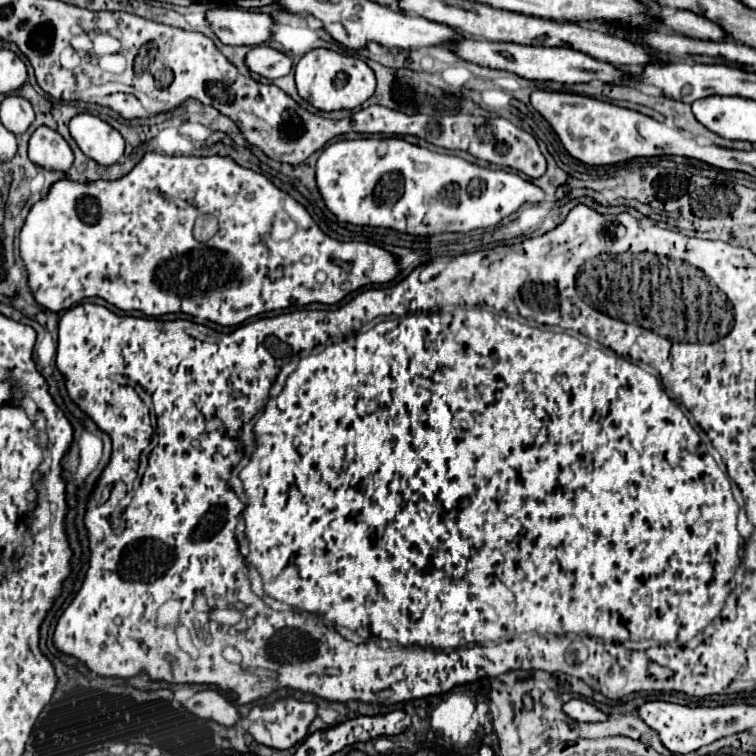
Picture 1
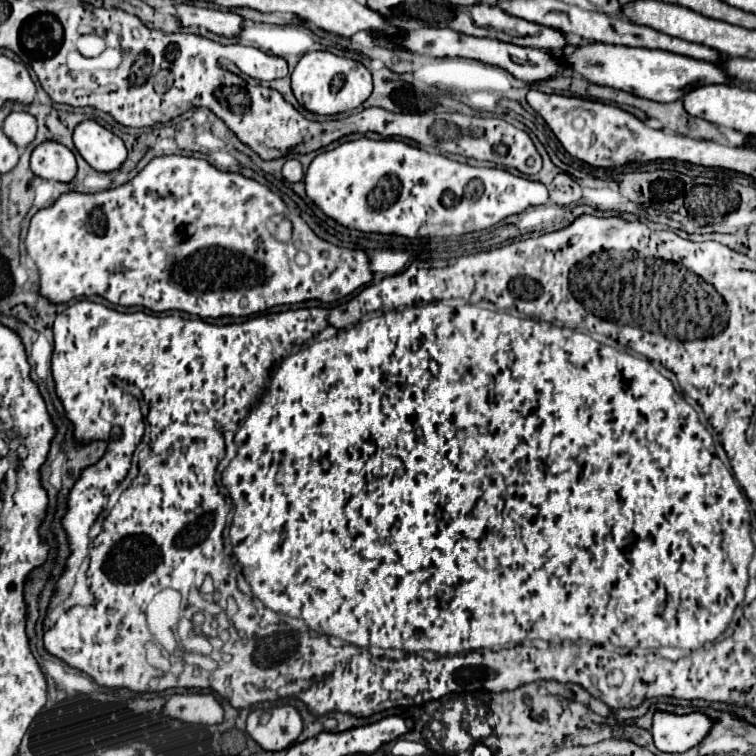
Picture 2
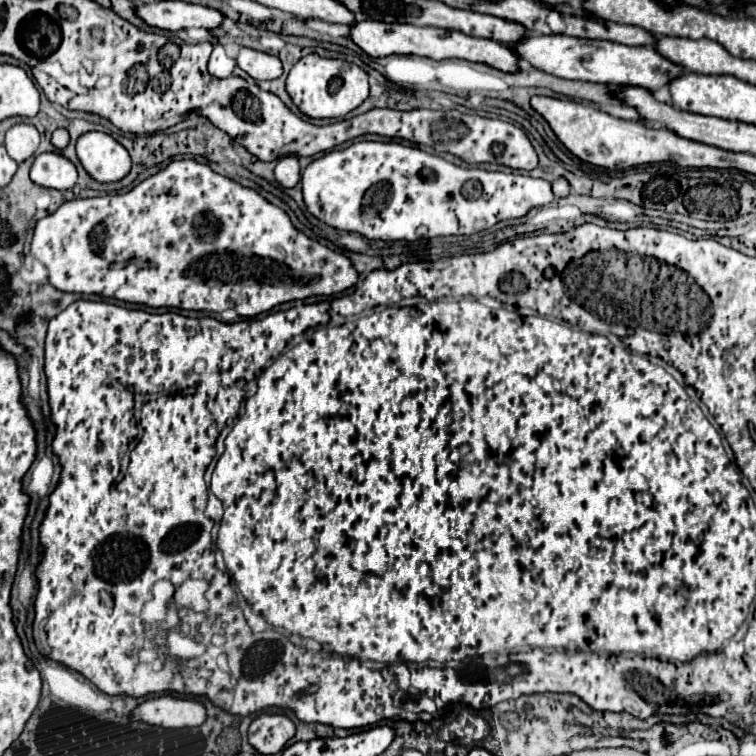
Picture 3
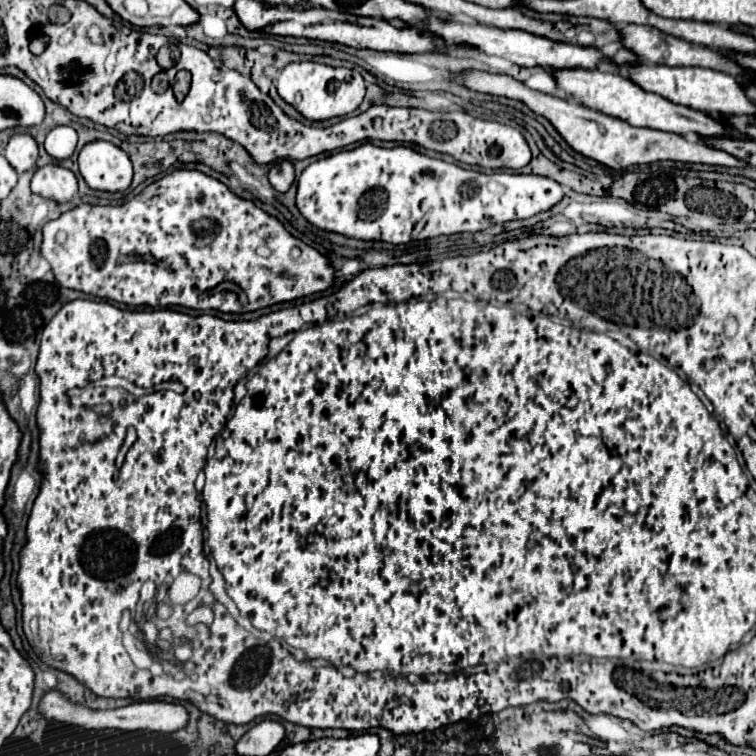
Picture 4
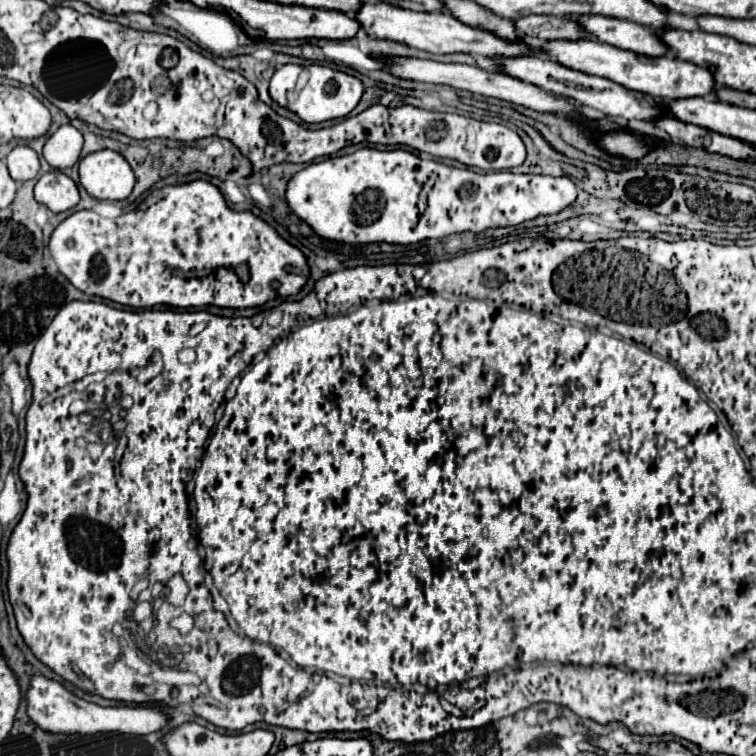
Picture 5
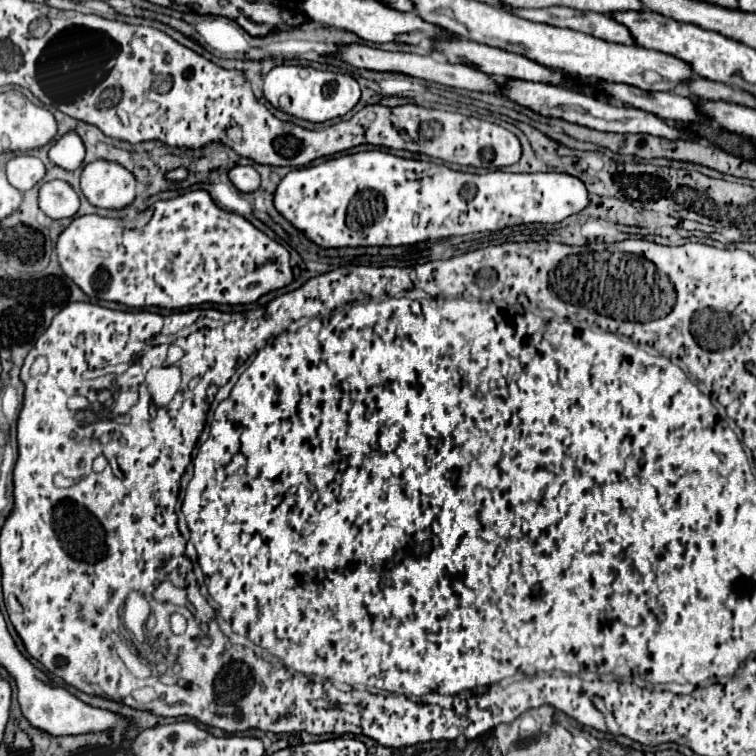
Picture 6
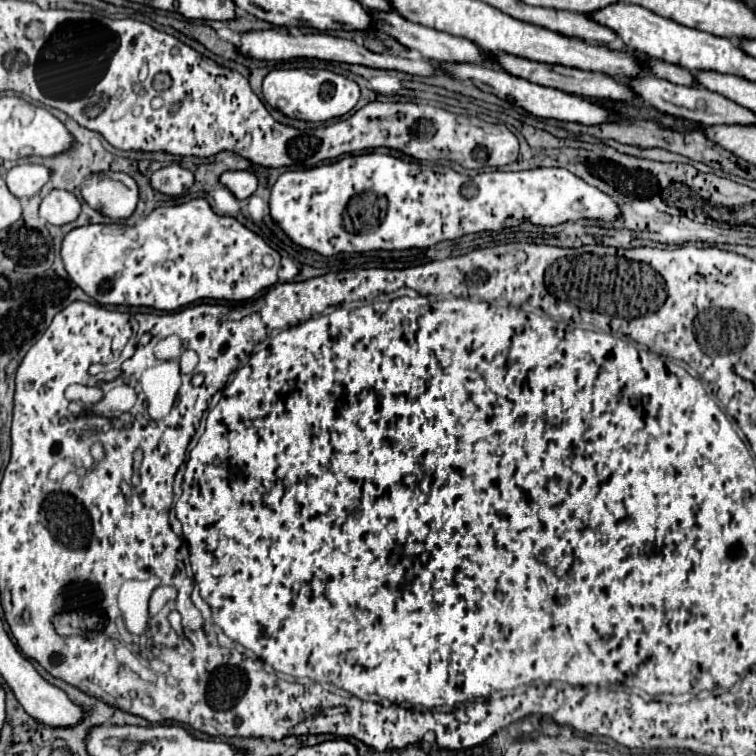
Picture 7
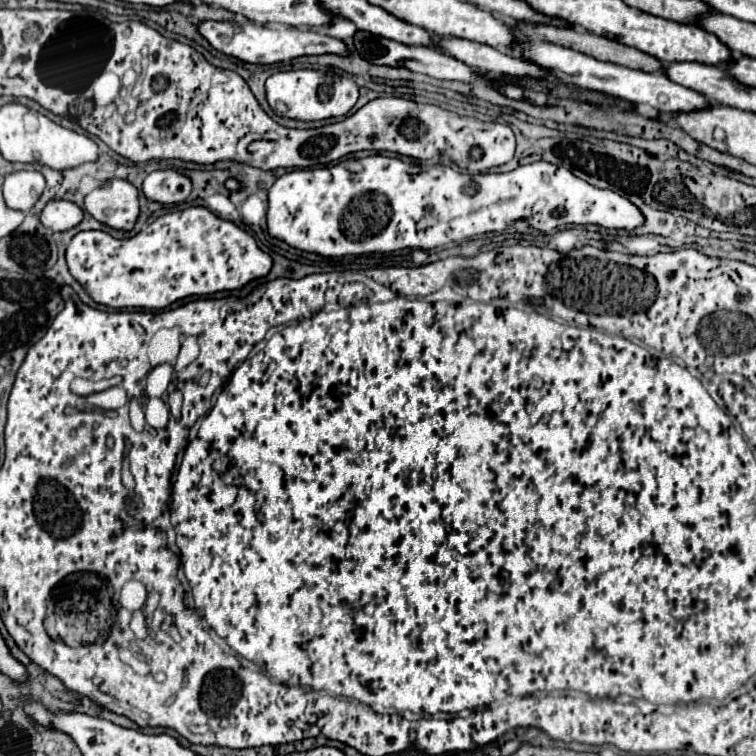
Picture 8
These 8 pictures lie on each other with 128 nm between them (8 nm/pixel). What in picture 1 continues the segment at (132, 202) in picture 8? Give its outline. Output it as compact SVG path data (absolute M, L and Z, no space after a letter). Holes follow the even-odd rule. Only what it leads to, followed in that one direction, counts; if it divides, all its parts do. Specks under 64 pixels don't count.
M76 114L70 120L70 134L80 150L102 166L112 166L124 154L124 138L108 122L92 114Z

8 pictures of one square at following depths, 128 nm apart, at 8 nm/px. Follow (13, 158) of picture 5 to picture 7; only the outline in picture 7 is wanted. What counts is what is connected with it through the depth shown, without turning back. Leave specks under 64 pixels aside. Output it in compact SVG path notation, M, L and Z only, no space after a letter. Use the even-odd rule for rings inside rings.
M18 164L6 174L6 184L10 192L18 198L30 198L40 192L40 188L48 182L50 170L42 164Z

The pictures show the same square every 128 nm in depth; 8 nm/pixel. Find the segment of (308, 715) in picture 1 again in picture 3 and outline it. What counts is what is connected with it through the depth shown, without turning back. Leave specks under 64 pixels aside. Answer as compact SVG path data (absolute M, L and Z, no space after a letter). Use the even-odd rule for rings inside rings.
M260 714L248 728L248 740L260 754L280 752L296 734L296 724L286 714Z

